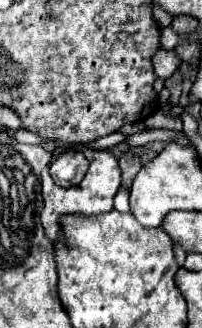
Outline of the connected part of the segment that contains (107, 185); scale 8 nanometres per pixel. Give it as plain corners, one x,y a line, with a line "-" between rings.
92,152
92,160
90,160
90,168
82,180
80,186
72,186
72,188
62,188
58,184
54,184
54,180
48,180
48,168
42,172
42,226
46,230
46,238
56,246
58,242
64,242
64,230
60,224
62,216
98,216
98,214
106,214
112,210
112,200
114,194
120,188
120,166
118,160
108,152

